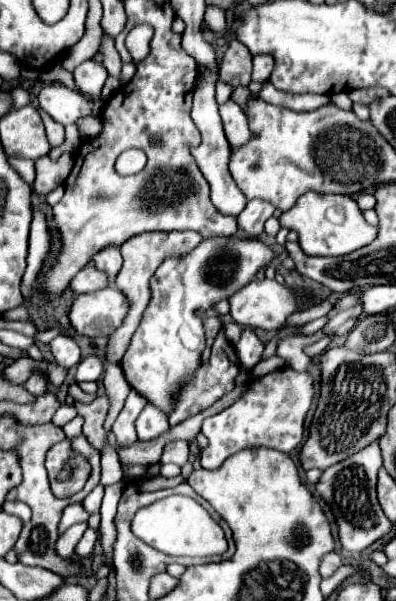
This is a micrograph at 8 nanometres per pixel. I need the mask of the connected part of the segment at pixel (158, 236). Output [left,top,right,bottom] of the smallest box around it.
[107,230,201,364]

